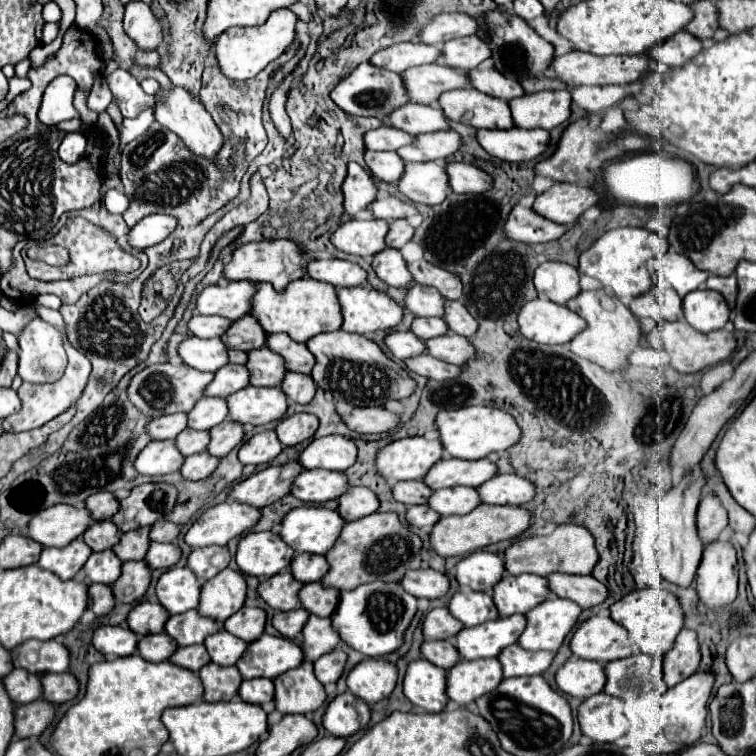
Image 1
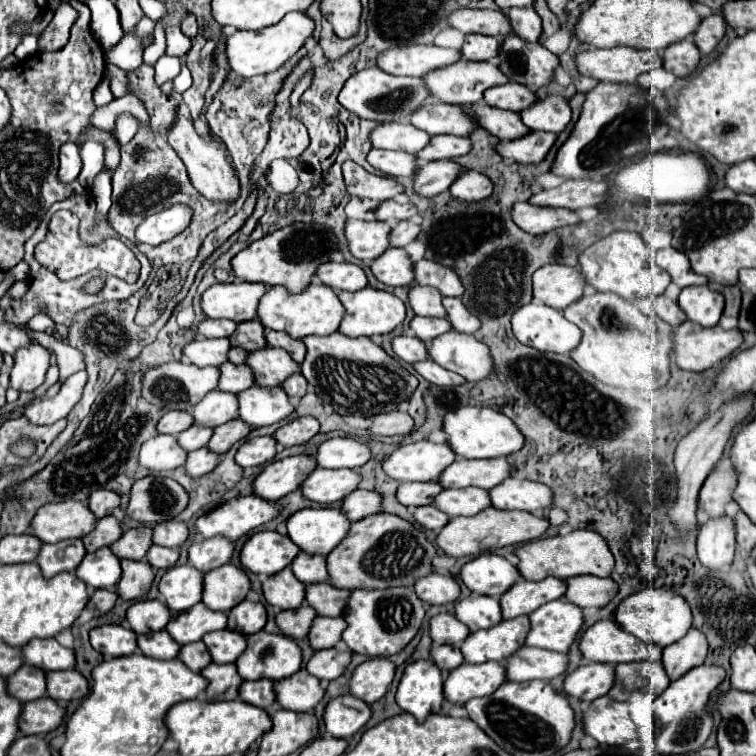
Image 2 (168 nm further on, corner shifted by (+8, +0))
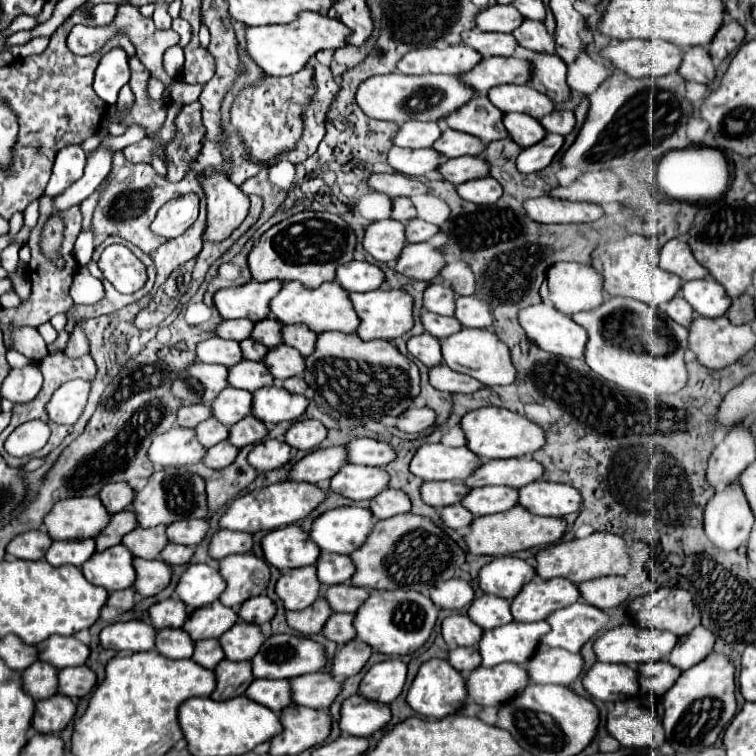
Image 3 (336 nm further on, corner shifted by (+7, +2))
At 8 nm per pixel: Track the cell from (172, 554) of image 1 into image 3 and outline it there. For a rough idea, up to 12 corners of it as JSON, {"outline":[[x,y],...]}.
{"outline":[[167,544],[159,558],[167,564],[187,564],[193,548]]}

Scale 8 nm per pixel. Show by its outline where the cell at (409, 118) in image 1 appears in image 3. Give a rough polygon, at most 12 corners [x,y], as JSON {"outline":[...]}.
{"outline":[[477,96],[443,122],[483,142],[509,136],[487,96]]}

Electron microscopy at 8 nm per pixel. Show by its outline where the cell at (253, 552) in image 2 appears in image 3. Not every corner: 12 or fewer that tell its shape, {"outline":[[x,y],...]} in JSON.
{"outline":[[295,524],[265,534],[277,570],[315,564],[319,548]]}

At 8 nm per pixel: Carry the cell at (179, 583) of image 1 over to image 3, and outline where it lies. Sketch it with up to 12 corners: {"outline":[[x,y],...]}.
{"outline":[[189,564],[177,596],[189,610],[219,598],[225,582],[209,564]]}

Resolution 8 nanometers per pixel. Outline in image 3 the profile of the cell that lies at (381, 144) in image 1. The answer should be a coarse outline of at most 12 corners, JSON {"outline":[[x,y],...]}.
{"outline":[[405,122],[393,136],[401,148],[431,148],[437,122]]}

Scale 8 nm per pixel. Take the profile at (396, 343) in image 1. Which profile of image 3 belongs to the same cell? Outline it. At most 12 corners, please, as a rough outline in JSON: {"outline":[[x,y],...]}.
{"outline":[[427,332],[407,342],[411,356],[427,368],[443,362],[439,340]]}

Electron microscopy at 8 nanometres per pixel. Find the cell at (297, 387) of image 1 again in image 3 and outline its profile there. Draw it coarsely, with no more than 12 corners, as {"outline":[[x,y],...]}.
{"outline":[[301,376],[287,378],[283,388],[295,394],[305,394],[307,384]]}

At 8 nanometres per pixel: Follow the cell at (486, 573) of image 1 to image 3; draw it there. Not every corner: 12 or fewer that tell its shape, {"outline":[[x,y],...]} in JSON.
{"outline":[[517,556],[481,568],[485,594],[511,600],[535,570]]}

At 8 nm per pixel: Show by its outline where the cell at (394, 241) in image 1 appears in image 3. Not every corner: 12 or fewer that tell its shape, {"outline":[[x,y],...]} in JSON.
{"outline":[[421,218],[405,224],[407,242],[425,242],[439,226]]}

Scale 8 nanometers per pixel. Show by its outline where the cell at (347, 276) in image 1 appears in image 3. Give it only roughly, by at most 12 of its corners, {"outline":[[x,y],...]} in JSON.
{"outline":[[369,262],[337,266],[335,280],[347,292],[369,292],[385,280]]}

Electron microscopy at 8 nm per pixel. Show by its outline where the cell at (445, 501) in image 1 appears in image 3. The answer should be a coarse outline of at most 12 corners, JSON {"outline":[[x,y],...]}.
{"outline":[[473,488],[463,496],[473,516],[497,514],[517,504],[517,490]]}

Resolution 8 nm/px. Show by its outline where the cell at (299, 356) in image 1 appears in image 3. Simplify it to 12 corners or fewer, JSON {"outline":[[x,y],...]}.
{"outline":[[303,324],[283,326],[283,344],[309,356],[317,334]]}

